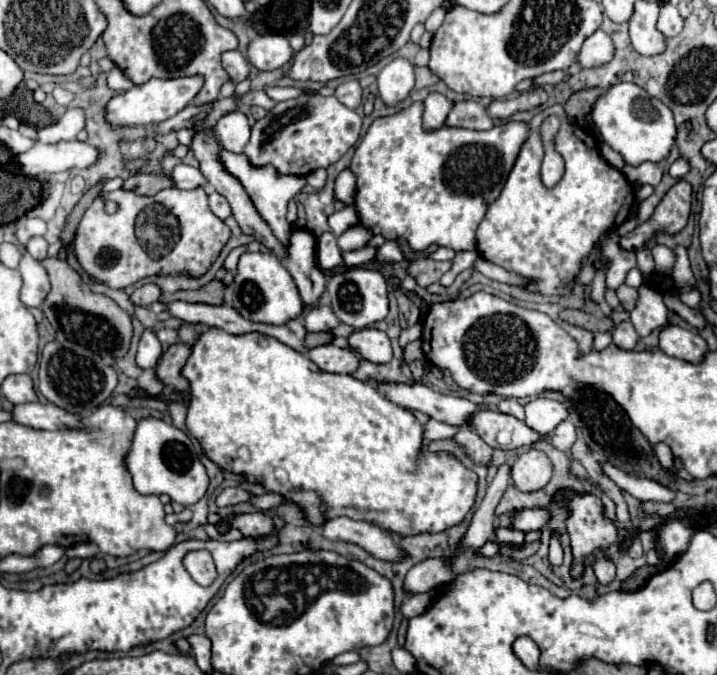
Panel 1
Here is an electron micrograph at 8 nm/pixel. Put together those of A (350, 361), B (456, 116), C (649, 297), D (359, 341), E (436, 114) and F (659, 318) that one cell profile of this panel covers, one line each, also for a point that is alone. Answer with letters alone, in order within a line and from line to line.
A
B
C F
D
E

